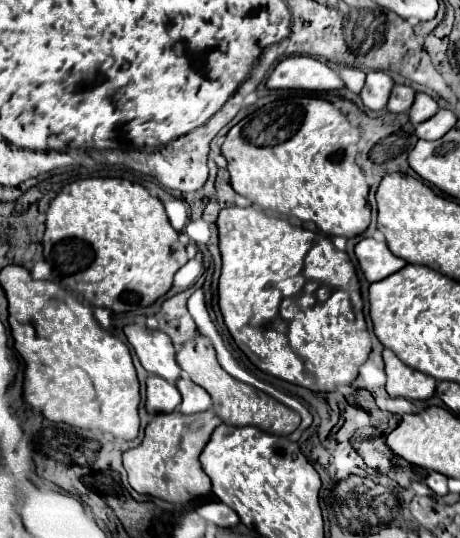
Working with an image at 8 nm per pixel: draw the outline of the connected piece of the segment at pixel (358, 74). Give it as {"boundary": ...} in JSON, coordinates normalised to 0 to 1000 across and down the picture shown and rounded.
{"boundary":[[[748,125],[748,128],[739,128],[735,139],[748,151],[748,158],[770,173],[778,173],[787,165],[791,143],[796,143],[796,136],[787,128],[774,128],[774,125]]]}

